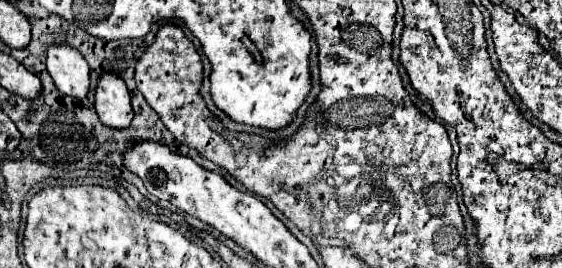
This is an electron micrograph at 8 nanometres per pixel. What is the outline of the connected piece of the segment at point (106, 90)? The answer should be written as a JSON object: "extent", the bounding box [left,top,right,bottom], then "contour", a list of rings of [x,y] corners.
{"extent":[94,72,132,128],"contour":[[[104,72],[96,86],[94,108],[102,124],[110,128],[126,128],[132,122],[130,92],[124,80],[114,72]]]}

